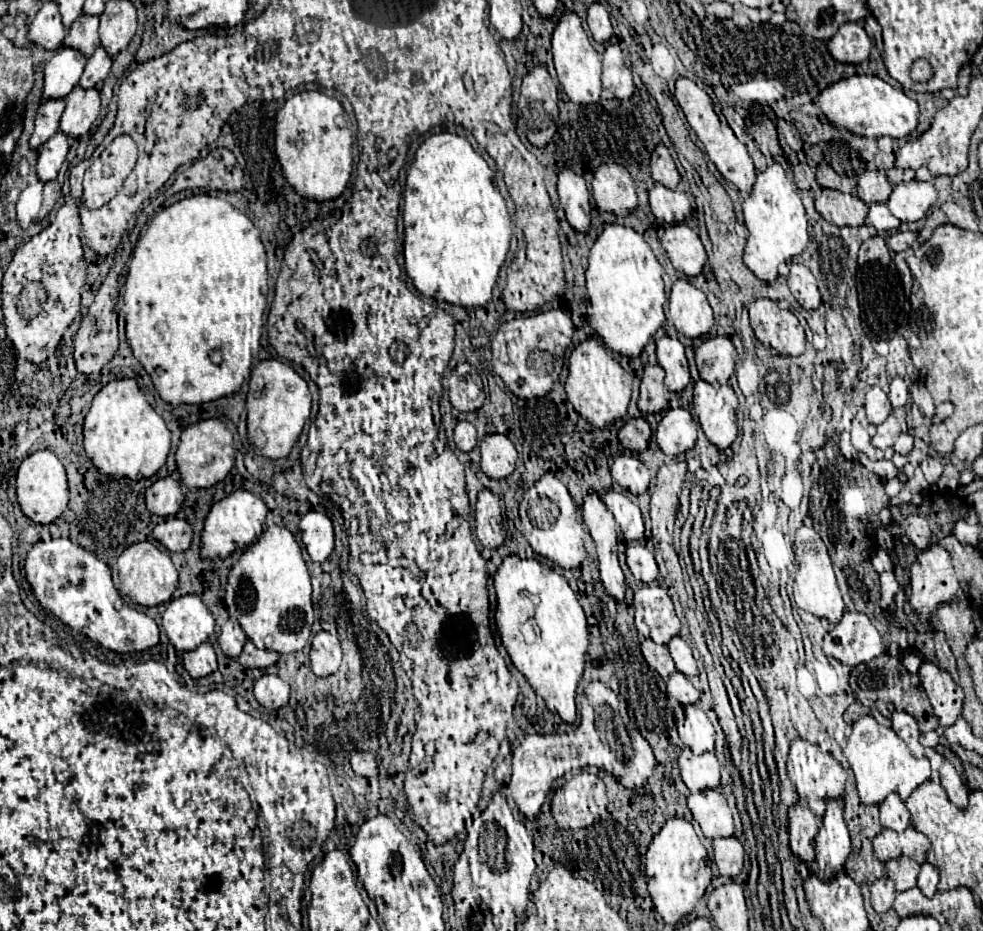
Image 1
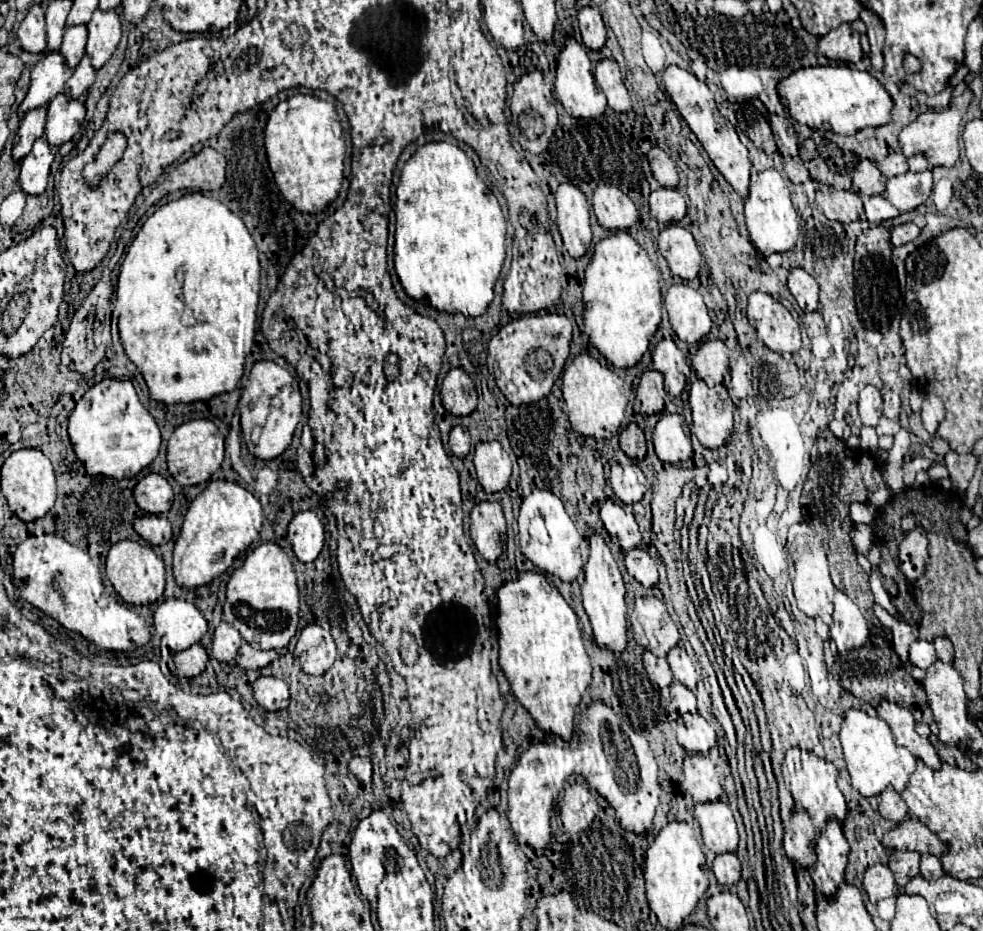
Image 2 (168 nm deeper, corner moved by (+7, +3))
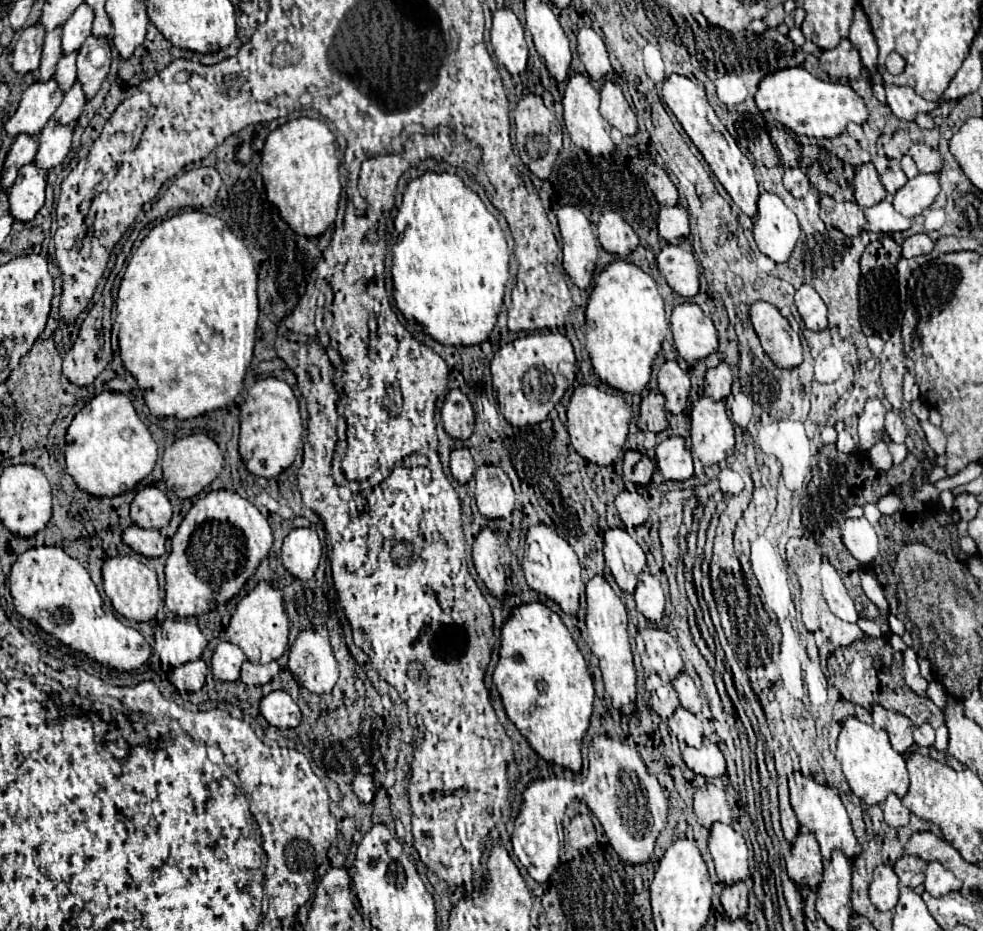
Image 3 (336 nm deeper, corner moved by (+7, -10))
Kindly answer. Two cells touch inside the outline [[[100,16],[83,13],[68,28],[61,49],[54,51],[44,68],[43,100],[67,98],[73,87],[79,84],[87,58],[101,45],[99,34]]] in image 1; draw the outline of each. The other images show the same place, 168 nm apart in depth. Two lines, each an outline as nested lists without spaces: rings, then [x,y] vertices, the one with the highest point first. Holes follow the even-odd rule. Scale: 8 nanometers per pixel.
[[[83,13],[68,28],[63,46],[78,49],[85,57],[90,57],[94,50],[101,45],[99,26],[100,16]]]
[[[62,46],[61,49],[54,51],[53,56],[46,62],[44,68],[43,100],[66,99],[73,87],[79,84],[86,63],[87,57],[73,47]]]

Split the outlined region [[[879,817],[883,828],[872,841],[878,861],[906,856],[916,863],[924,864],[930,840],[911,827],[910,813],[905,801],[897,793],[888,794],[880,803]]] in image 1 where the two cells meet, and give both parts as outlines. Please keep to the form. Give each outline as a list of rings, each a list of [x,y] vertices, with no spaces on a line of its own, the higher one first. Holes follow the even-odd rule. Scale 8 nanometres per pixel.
[[[897,793],[888,794],[880,803],[879,817],[882,827],[891,831],[901,832],[911,827],[910,813]]]
[[[908,827],[901,832],[882,828],[882,831],[874,837],[872,846],[878,861],[885,862],[906,856],[916,863],[924,864],[930,840],[914,827]]]

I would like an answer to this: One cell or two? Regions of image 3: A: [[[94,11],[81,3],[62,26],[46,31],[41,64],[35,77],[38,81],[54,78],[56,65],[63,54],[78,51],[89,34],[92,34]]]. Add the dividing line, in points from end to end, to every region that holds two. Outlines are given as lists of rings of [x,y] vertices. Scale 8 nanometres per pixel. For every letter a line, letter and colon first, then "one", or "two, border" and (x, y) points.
A: two, border (62, 26), (60, 38), (63, 53)

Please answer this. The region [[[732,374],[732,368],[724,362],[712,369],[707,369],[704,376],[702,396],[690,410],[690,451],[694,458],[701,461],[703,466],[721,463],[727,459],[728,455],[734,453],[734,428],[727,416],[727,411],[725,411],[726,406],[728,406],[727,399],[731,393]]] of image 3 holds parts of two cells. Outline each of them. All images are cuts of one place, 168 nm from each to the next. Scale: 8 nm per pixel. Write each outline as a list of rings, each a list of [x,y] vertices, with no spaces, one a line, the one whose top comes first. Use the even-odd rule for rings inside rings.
[[[724,362],[706,370],[703,391],[713,401],[727,401],[730,397],[733,370]]]
[[[701,394],[690,410],[690,451],[703,466],[711,466],[734,453],[734,428],[725,411],[727,401],[713,401]]]

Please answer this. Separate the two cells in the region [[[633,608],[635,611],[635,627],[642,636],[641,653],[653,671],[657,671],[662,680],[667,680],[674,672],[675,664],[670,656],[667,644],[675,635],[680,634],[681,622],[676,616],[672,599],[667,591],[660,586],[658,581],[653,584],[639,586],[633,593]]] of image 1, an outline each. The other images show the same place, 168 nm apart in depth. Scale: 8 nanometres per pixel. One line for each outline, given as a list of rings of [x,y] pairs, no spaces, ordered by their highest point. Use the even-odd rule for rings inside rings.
[[[658,581],[649,585],[640,585],[635,590],[633,608],[635,611],[635,627],[642,638],[650,638],[659,645],[667,645],[672,637],[680,634],[681,622],[676,616],[672,599]]]
[[[642,638],[641,653],[649,667],[662,676],[662,680],[666,681],[669,675],[674,672],[674,660],[670,656],[667,645],[659,645],[650,638]]]

